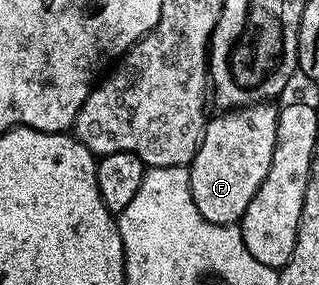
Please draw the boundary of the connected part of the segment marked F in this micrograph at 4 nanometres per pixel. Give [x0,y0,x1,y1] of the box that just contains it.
[187,103,278,225]

